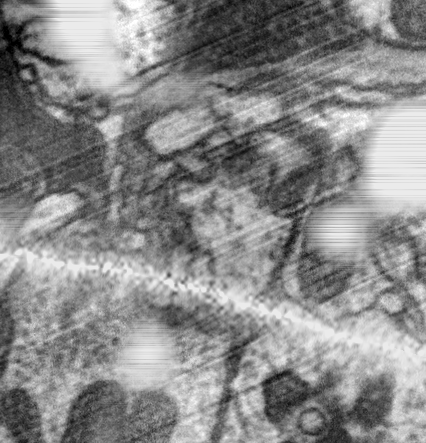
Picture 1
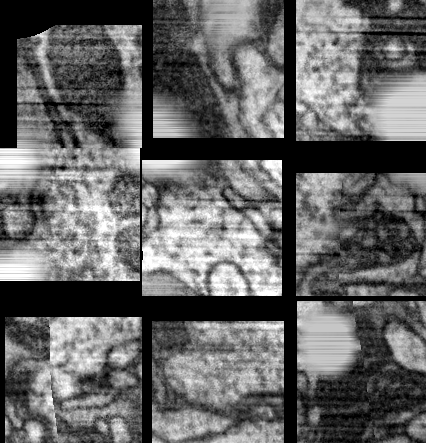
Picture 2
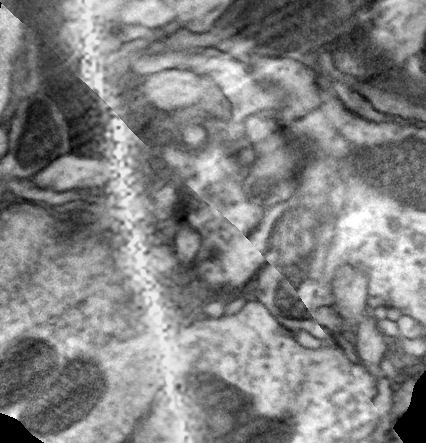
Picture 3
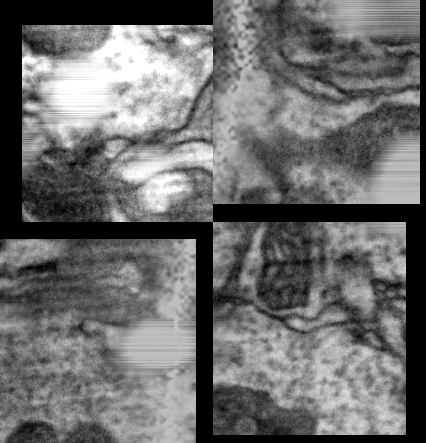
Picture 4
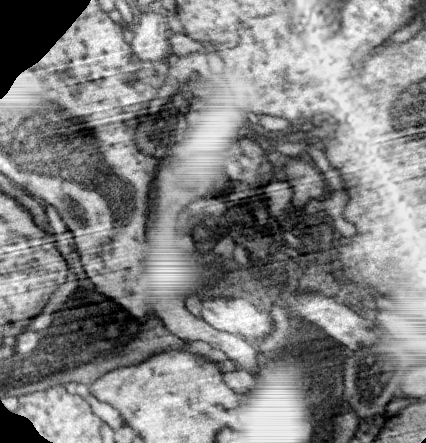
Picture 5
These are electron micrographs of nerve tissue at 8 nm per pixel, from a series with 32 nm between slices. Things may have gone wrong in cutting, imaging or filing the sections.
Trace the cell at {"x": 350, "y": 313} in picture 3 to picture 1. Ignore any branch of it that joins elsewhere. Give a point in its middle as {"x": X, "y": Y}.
{"x": 396, "y": 256}

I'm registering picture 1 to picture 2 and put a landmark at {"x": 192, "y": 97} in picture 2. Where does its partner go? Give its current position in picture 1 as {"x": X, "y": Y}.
{"x": 243, "y": 44}

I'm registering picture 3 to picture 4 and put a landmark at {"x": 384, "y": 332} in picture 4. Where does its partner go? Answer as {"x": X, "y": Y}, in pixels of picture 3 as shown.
{"x": 362, "y": 347}

